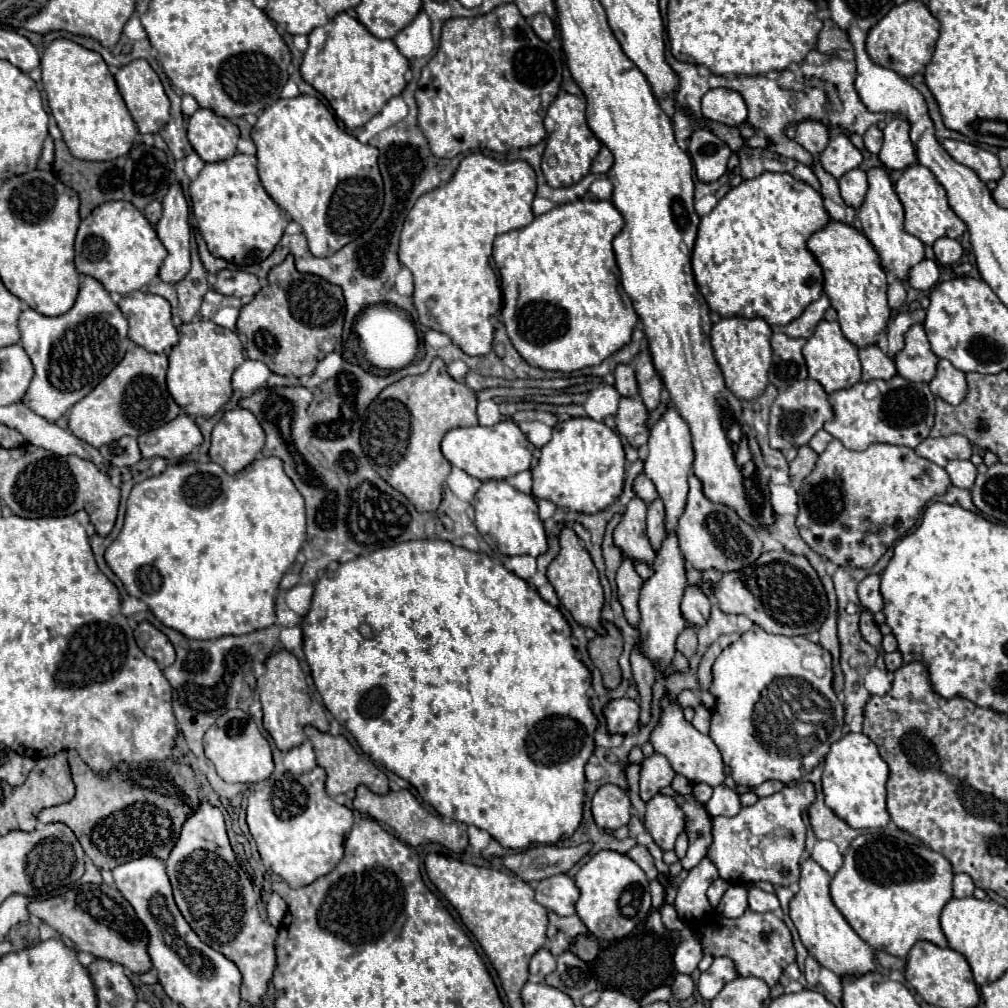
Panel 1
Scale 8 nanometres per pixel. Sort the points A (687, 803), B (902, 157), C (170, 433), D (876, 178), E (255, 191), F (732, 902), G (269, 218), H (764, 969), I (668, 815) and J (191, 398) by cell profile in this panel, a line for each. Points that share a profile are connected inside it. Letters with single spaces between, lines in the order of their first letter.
A
B
C
D
E G
F
H
I
J

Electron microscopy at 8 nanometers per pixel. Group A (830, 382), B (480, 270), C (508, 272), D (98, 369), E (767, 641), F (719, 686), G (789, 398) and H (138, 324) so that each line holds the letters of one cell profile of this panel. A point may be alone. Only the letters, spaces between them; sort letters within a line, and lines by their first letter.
A
B
C
D
E F
G
H

